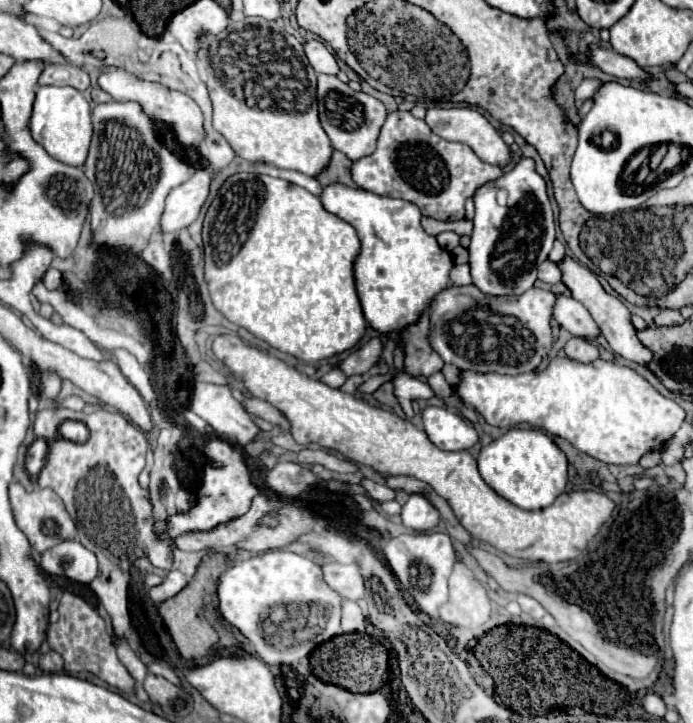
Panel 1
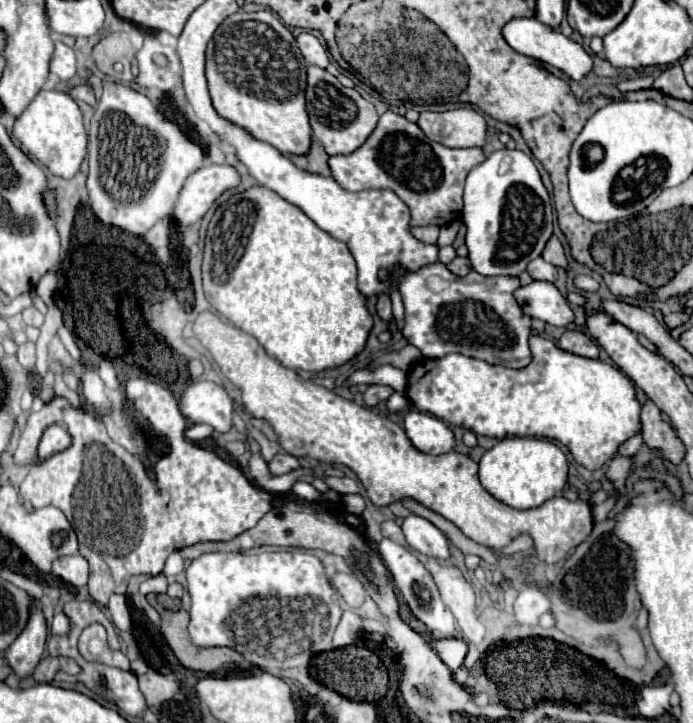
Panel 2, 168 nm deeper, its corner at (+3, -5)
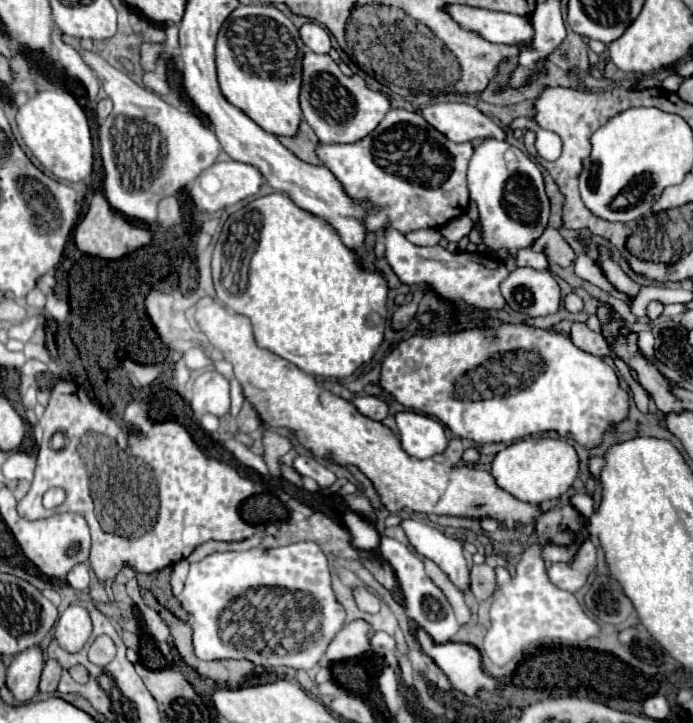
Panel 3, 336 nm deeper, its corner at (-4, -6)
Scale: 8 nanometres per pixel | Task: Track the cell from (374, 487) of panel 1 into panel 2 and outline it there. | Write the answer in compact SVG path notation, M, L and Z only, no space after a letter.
M326 476L324 482L328 484L328 488L340 492L340 494L358 494L358 484L352 478L334 478L334 476Z

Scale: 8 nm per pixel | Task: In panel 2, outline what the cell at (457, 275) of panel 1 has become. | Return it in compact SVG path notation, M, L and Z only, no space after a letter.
M454 258L454 260L448 264L448 268L450 268L454 274L458 274L458 276L466 276L466 274L470 272L470 262L468 262L466 258Z

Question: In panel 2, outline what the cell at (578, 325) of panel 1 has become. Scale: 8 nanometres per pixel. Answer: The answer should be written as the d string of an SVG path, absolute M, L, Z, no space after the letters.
M532 280L530 284L514 290L514 298L530 318L538 318L554 326L568 326L574 322L574 314L566 298L552 282Z

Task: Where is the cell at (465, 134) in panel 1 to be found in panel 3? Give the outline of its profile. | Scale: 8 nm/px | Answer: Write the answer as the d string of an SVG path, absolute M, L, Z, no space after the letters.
M437 103L421 111L425 121L443 133L453 143L467 143L473 139L505 139L501 127L483 115L477 107L467 103Z

